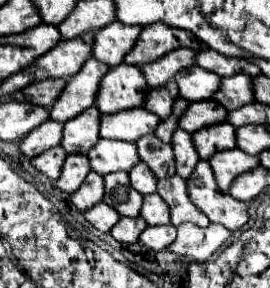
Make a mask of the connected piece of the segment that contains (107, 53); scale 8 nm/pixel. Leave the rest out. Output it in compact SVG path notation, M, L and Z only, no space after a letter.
M112 21L110 25L96 31L92 55L110 67L120 65L126 53L134 47L140 31L140 25L124 25L120 21Z

